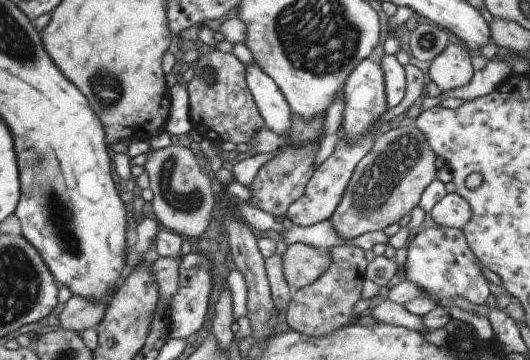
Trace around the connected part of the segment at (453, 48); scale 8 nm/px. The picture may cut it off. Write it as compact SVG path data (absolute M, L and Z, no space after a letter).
M448 43L428 67L430 81L441 92L462 88L473 76L470 56L470 51L462 43Z

